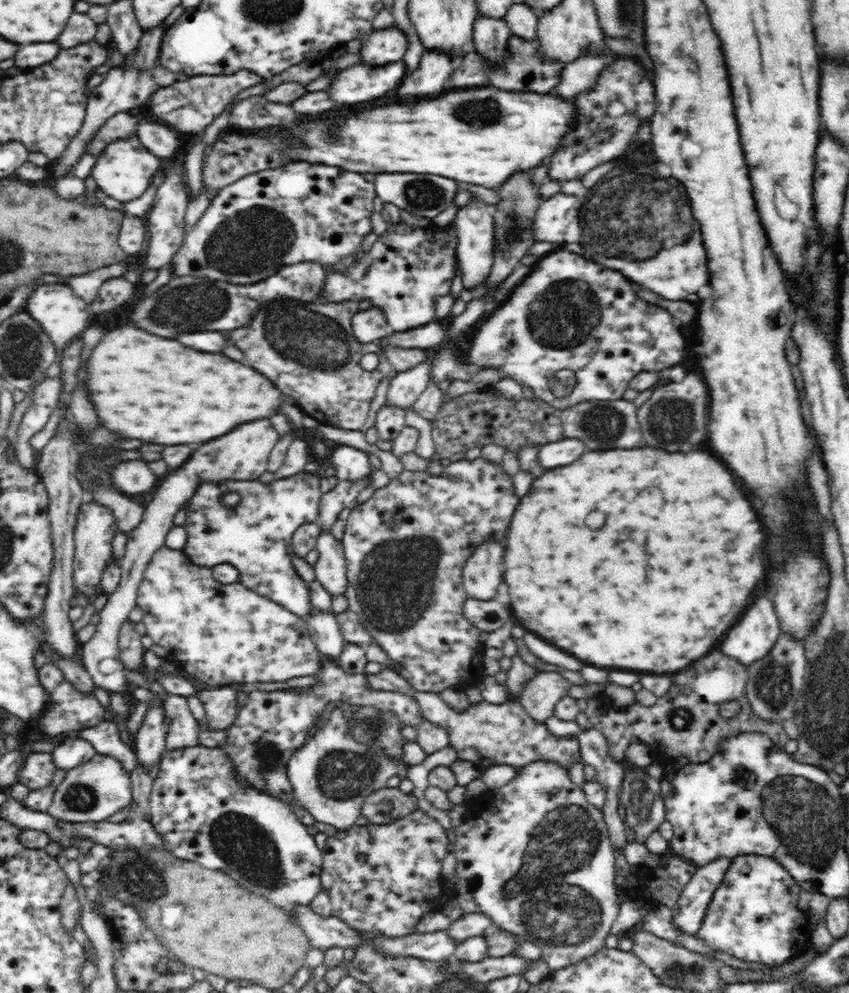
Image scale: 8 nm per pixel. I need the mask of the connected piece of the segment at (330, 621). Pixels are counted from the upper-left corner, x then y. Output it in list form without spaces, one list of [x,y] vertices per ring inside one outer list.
[[[310,612],[306,619],[312,641],[317,646],[321,656],[338,663],[339,656],[346,644],[340,631],[337,619],[333,613]]]

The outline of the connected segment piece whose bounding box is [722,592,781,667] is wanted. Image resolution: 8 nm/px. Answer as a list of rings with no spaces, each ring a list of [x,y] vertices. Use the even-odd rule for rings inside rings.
[[[760,592],[740,622],[726,634],[722,652],[745,667],[750,666],[774,648],[780,634],[775,606]]]

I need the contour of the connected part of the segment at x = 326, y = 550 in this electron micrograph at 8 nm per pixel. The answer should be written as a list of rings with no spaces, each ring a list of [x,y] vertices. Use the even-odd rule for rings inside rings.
[[[322,528],[316,540],[316,550],[320,553],[320,559],[315,565],[316,579],[330,597],[343,596],[348,589],[348,576],[341,541]]]

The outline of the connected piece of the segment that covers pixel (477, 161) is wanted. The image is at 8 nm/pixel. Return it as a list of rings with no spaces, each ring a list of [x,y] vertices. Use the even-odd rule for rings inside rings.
[[[480,86],[470,90],[446,92],[428,100],[414,100],[404,104],[388,104],[382,108],[368,110],[362,118],[348,114],[340,126],[340,140],[330,142],[326,134],[324,120],[314,120],[306,130],[294,128],[292,134],[300,138],[306,146],[290,148],[291,160],[304,160],[314,164],[336,165],[348,172],[364,174],[382,174],[408,172],[412,174],[436,174],[446,176],[456,182],[478,184],[484,188],[496,188],[512,176],[512,172],[520,172],[520,168],[532,170],[542,164],[556,152],[556,144],[560,144],[560,136],[568,132],[568,124],[572,124],[574,107],[556,95],[538,94],[536,92],[507,92],[498,88]]]

